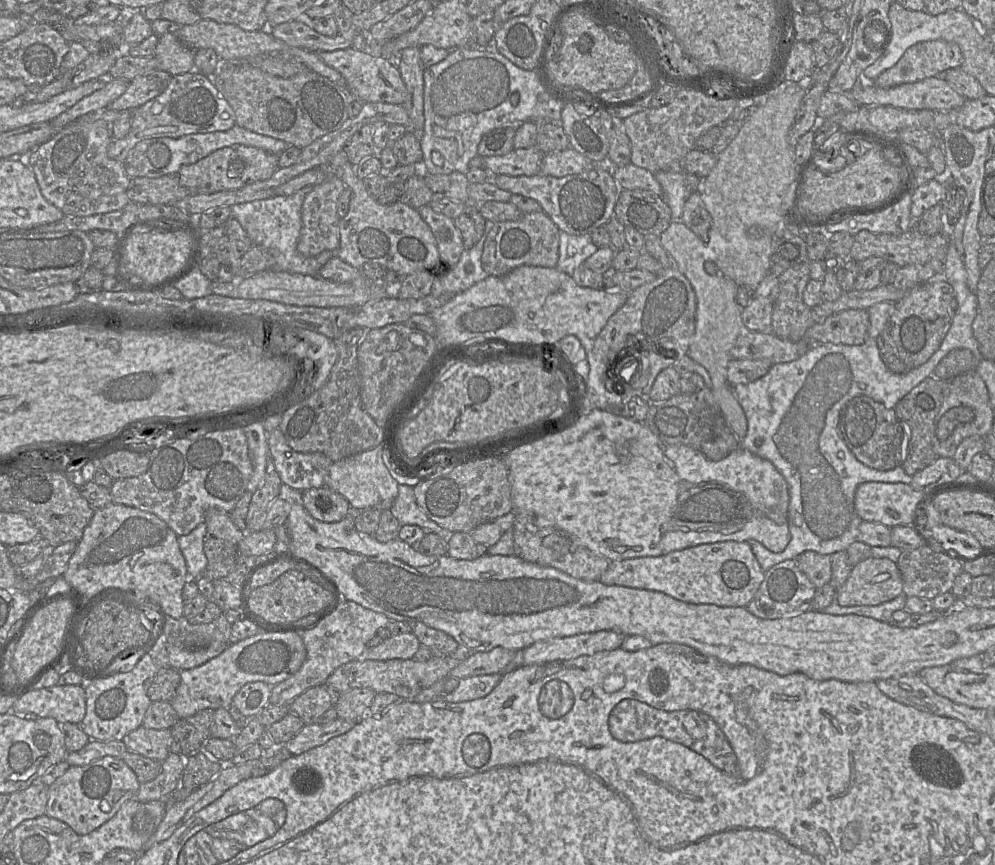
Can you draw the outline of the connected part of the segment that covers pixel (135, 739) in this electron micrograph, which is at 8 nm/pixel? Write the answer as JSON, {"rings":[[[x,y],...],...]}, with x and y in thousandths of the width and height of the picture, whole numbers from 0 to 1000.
{"rings":[[[140,839],[128,847],[123,857],[128,868],[163,881],[172,869],[173,850],[170,842],[152,843]]]}

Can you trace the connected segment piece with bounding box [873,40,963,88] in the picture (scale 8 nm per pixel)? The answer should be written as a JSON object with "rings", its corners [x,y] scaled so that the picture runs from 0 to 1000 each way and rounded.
{"rings":[[[949,46],[924,49],[914,54],[905,69],[877,92],[883,102],[919,96],[936,89],[946,89],[953,80],[966,76],[968,65],[964,53]]]}

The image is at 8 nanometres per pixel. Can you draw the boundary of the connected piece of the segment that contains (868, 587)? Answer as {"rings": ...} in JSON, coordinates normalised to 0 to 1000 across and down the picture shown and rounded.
{"rings":[[[873,644],[858,655],[850,673],[840,681],[839,695],[845,701],[883,699],[908,686],[908,669],[902,652],[892,645]]]}

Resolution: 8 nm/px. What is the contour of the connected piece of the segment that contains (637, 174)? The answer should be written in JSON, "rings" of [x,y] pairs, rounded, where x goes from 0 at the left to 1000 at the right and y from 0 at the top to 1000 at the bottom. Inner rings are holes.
{"rings":[[[635,188],[623,193],[613,190],[613,195],[624,220],[651,220],[665,228],[665,216],[652,197],[640,193]]]}

